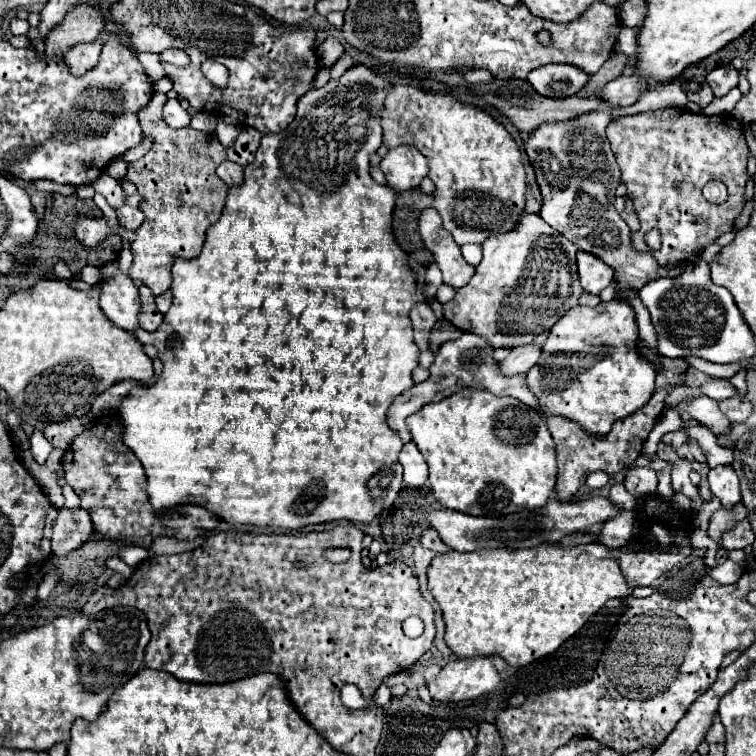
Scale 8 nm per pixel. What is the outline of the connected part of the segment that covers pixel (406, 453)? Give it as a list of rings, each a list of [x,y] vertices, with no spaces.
[[[414,440],[404,444],[398,460],[404,466],[404,484],[410,488],[422,488],[428,478],[428,466]]]

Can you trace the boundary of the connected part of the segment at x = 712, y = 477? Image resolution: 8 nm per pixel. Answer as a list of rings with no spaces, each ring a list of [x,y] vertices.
[[[714,466],[708,472],[710,490],[716,498],[720,498],[724,508],[740,502],[740,478],[732,466]]]

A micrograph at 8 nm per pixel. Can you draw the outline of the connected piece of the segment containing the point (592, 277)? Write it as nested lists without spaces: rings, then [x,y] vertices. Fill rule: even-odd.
[[[584,250],[578,252],[578,274],[580,286],[590,294],[600,294],[614,278],[614,270],[606,262]]]

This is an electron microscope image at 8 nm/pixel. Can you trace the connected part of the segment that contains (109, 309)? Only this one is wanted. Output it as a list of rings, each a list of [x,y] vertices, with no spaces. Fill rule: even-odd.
[[[118,272],[116,278],[108,280],[100,296],[102,312],[122,330],[136,338],[136,328],[140,326],[140,296],[134,282]]]

